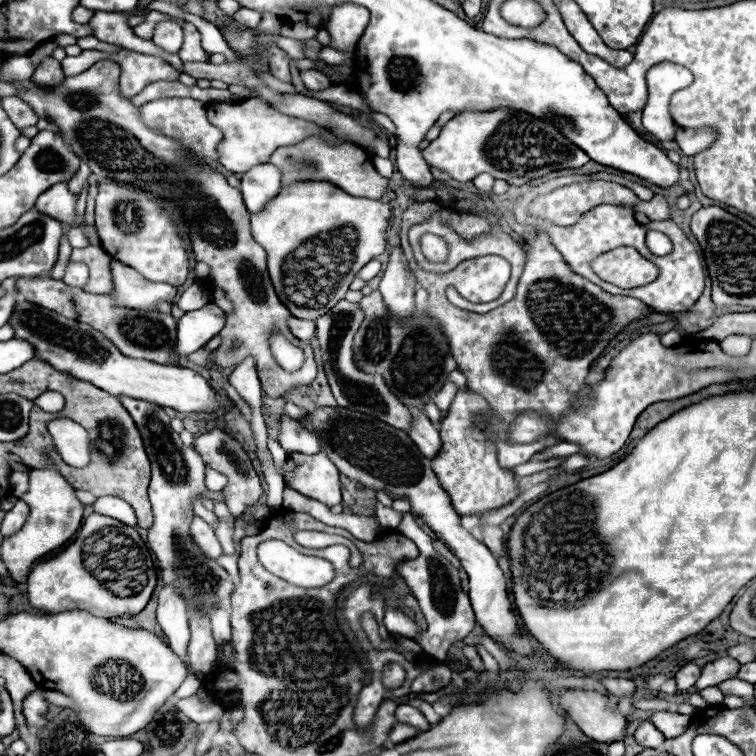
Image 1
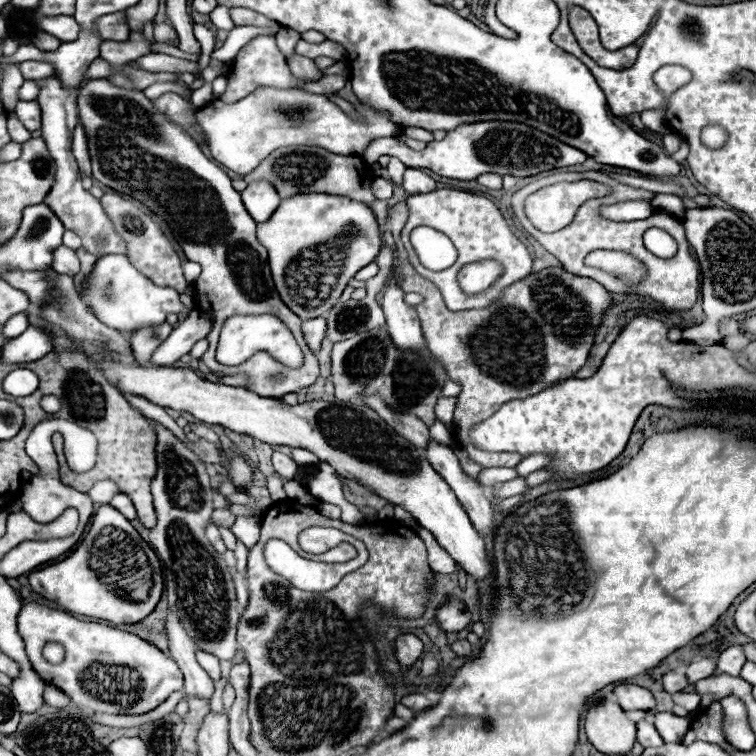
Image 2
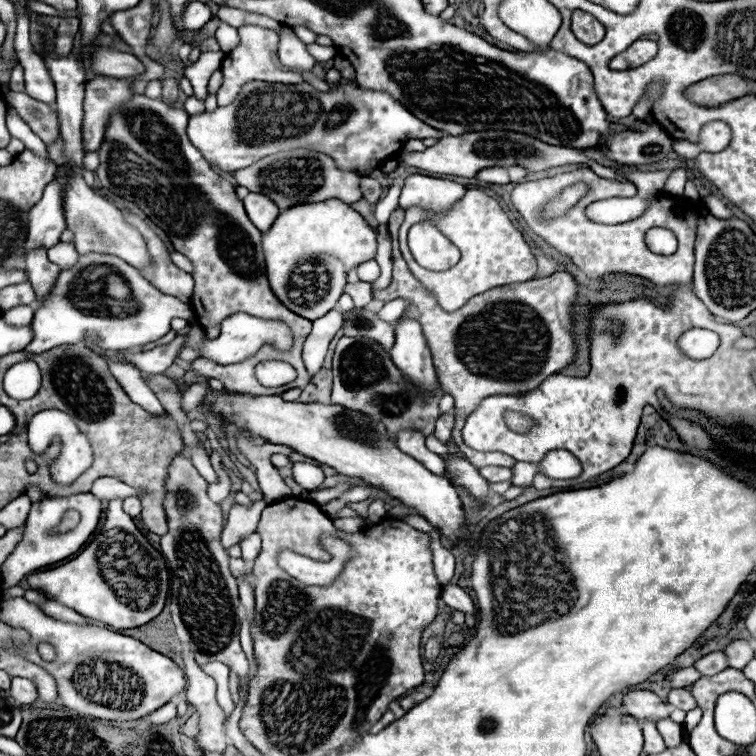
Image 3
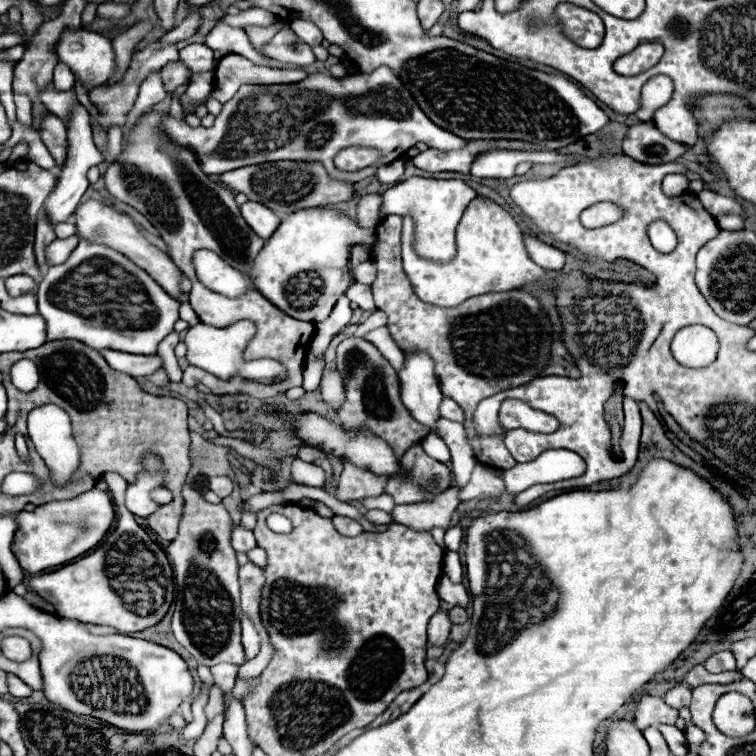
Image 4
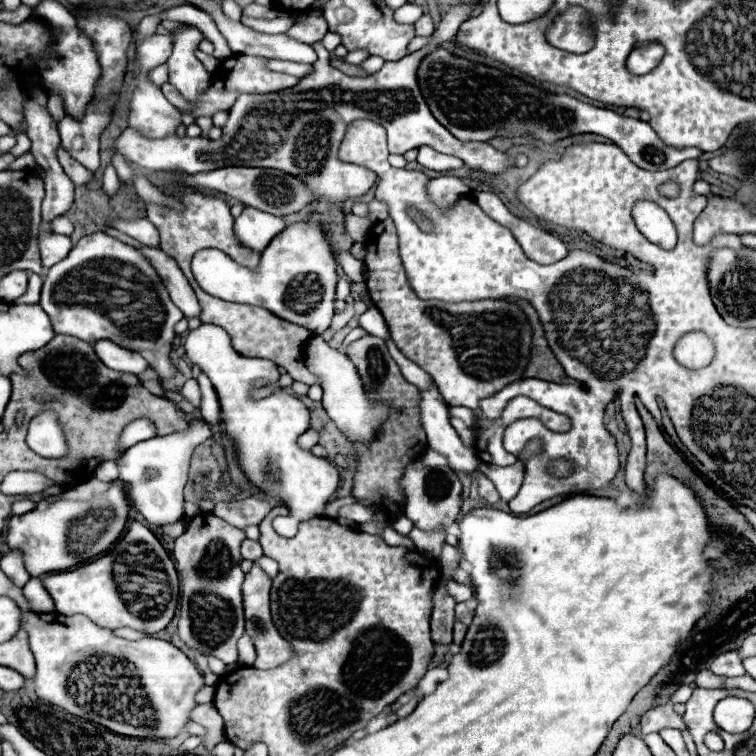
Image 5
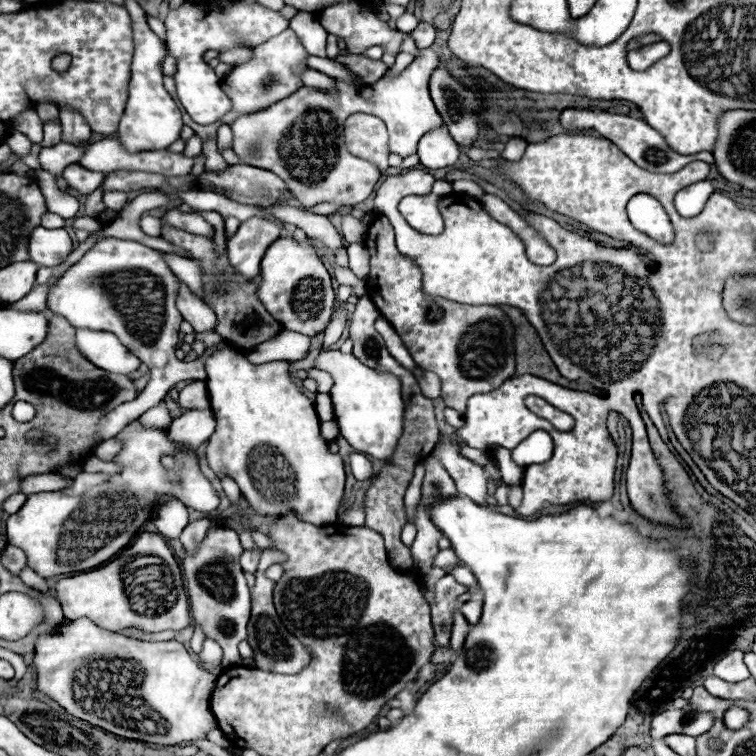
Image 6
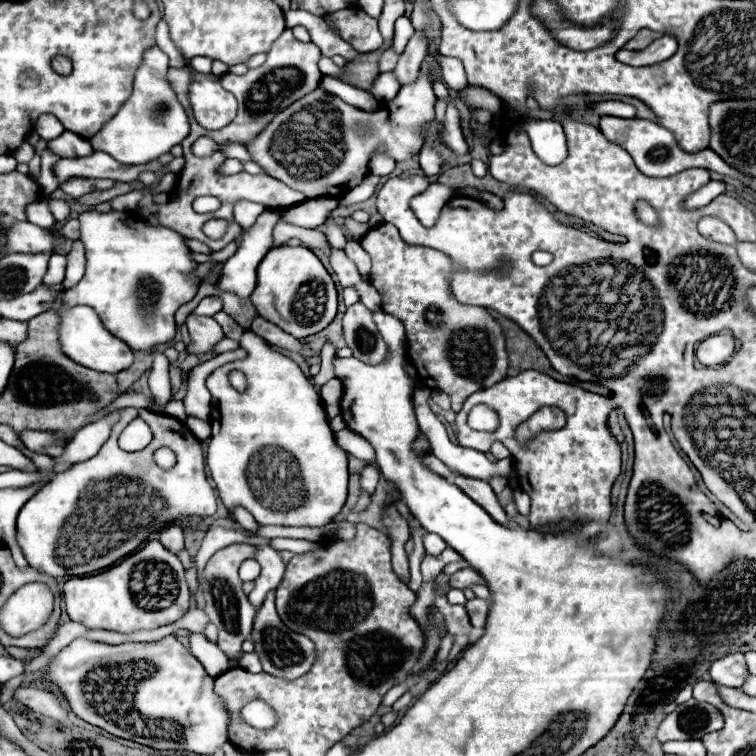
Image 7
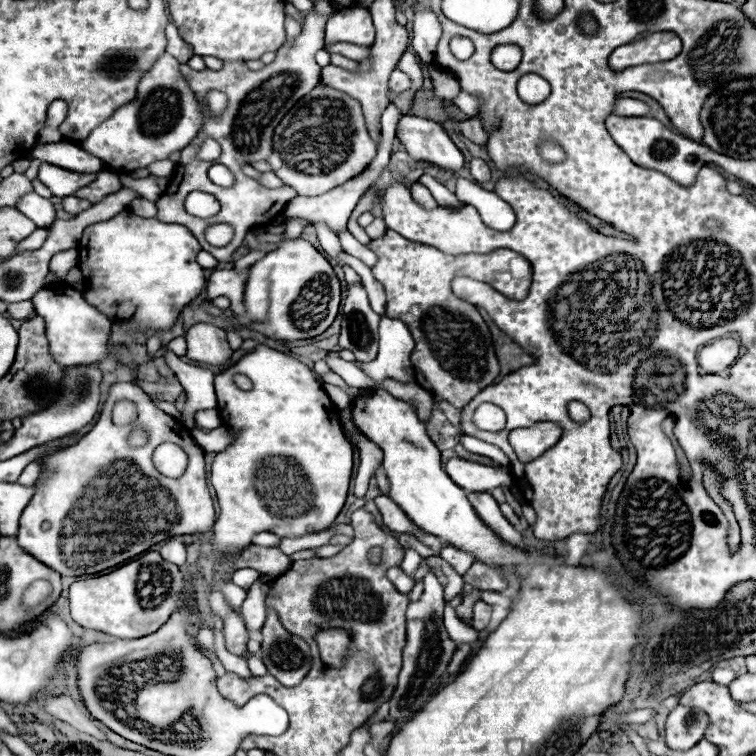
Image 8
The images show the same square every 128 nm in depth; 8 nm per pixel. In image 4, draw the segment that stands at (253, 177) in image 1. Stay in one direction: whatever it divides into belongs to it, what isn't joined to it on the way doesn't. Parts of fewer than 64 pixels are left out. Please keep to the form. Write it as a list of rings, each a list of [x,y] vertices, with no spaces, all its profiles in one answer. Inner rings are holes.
[[[246,202],[242,208],[242,218],[246,220],[246,224],[262,238],[268,240],[276,228],[280,226],[280,218],[276,214],[270,214],[270,210],[266,210],[266,206],[258,206],[258,202]]]

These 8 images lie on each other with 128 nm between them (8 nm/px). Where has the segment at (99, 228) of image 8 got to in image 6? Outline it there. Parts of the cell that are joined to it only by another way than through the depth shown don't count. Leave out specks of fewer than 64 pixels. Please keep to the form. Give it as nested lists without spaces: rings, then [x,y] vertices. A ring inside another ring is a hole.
[[[120,238],[96,240],[96,244],[82,256],[82,260],[74,264],[50,290],[48,310],[52,314],[62,314],[76,328],[116,334],[120,342],[150,368],[150,382],[138,394],[138,398],[114,408],[100,420],[90,454],[94,454],[102,442],[118,434],[122,426],[130,424],[148,408],[156,406],[178,382],[206,378],[204,364],[211,354],[210,350],[194,362],[182,362],[174,356],[178,344],[178,326],[182,322],[182,316],[176,310],[176,298],[178,280],[170,272],[162,252],[152,250],[140,242]]]

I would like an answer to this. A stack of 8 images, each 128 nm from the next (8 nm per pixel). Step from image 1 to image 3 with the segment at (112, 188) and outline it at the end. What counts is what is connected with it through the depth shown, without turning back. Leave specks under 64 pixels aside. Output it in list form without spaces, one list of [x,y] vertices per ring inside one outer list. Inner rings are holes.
[[[122,210],[122,212],[124,212],[124,216],[126,216],[126,220],[128,220],[132,226],[136,226],[136,228],[142,232],[142,236],[146,238],[148,252],[150,252],[150,256],[152,256],[152,260],[154,260],[152,268],[142,270],[142,274],[144,274],[154,286],[158,286],[164,294],[176,296],[176,298],[182,300],[182,302],[190,302],[192,292],[194,292],[194,280],[192,280],[192,276],[170,262],[166,244],[150,230],[150,226],[148,226],[144,220],[140,220],[136,214],[130,214],[128,210]]]

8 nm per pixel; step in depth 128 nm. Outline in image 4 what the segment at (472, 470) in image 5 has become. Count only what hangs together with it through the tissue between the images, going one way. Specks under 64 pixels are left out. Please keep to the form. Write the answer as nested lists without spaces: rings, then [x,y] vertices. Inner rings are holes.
[[[406,354],[406,366],[398,372],[400,386],[402,386],[402,402],[410,410],[410,414],[424,426],[430,428],[432,434],[436,434],[436,422],[440,420],[440,402],[442,392],[438,386],[438,380],[434,378],[434,362],[428,354]]]

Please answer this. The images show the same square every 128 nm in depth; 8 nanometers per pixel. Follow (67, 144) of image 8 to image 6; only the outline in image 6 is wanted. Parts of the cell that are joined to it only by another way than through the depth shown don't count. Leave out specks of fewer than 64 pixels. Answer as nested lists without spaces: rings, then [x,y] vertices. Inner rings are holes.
[[[62,110],[60,112],[60,122],[62,122],[62,140],[64,142],[74,144],[74,146],[88,144],[92,132],[90,132],[90,128],[86,128],[80,114],[74,114],[70,110]]]

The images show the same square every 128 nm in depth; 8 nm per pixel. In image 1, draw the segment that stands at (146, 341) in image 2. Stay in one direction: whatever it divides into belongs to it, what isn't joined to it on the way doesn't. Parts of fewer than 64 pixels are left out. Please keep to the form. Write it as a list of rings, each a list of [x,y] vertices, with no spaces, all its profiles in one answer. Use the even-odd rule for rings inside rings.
[[[50,274],[38,278],[18,278],[16,288],[26,294],[26,300],[38,304],[42,308],[54,310],[66,318],[74,318],[78,322],[86,322],[100,330],[106,338],[110,338],[118,350],[128,358],[152,360],[158,364],[174,364],[174,338],[176,338],[176,320],[168,314],[160,312],[138,312],[138,310],[122,310],[114,306],[112,296],[94,296],[80,288],[66,286],[62,280],[54,280]]]

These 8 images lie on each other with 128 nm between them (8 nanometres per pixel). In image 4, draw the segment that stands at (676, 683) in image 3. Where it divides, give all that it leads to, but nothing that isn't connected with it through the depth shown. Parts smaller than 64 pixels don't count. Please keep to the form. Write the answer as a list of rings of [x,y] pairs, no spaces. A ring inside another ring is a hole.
[[[702,664],[694,666],[684,678],[684,682],[688,686],[692,686],[692,688],[702,686],[702,684],[730,684],[730,682],[736,682],[736,680],[742,680],[740,672],[734,672],[734,674],[710,674]]]

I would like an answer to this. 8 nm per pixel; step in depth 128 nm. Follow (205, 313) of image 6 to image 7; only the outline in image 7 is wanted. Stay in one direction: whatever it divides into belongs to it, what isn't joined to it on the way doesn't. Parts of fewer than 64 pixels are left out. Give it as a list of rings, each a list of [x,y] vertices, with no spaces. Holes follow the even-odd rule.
[[[194,316],[186,318],[190,332],[188,354],[210,354],[214,346],[224,338],[222,326],[212,316]]]

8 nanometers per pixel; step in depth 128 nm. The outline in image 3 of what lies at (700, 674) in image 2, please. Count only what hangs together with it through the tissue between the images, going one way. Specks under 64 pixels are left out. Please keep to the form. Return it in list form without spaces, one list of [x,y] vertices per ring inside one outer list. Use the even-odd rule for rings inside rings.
[[[710,652],[702,660],[698,660],[694,666],[698,666],[702,676],[714,676],[728,668],[728,658],[724,652]]]

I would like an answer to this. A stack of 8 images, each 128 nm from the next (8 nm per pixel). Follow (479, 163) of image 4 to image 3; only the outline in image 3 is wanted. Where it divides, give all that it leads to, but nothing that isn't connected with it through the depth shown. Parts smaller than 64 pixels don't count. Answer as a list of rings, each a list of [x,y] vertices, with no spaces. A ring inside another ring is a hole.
[[[490,166],[486,170],[480,170],[476,174],[476,178],[482,182],[490,182],[490,184],[508,184],[510,182],[506,166]]]

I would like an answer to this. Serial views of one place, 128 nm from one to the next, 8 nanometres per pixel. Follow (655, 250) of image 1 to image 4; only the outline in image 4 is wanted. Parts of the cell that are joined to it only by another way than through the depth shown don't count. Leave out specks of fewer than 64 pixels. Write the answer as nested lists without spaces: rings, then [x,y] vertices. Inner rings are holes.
[[[654,220],[648,224],[648,238],[658,252],[672,252],[676,248],[676,234],[664,220]]]

